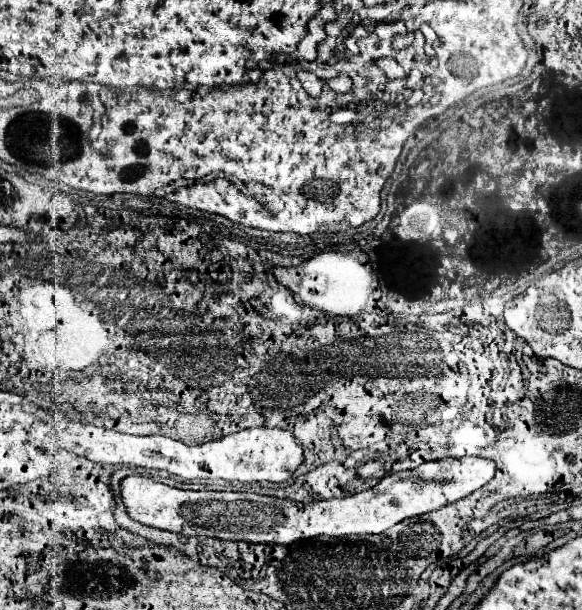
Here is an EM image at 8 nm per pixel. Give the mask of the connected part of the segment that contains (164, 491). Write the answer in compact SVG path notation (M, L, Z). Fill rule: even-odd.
M462 457L430 461L426 463L426 467L420 469L392 473L384 477L376 487L358 495L314 501L308 505L256 493L182 491L142 475L130 475L120 481L120 499L126 507L128 517L148 527L166 529L186 537L218 537L248 543L290 545L298 539L310 539L318 535L344 537L384 533L386 529L408 517L436 511L474 493L494 477L496 465L494 461L482 457ZM420 469L424 475L420 475Z

